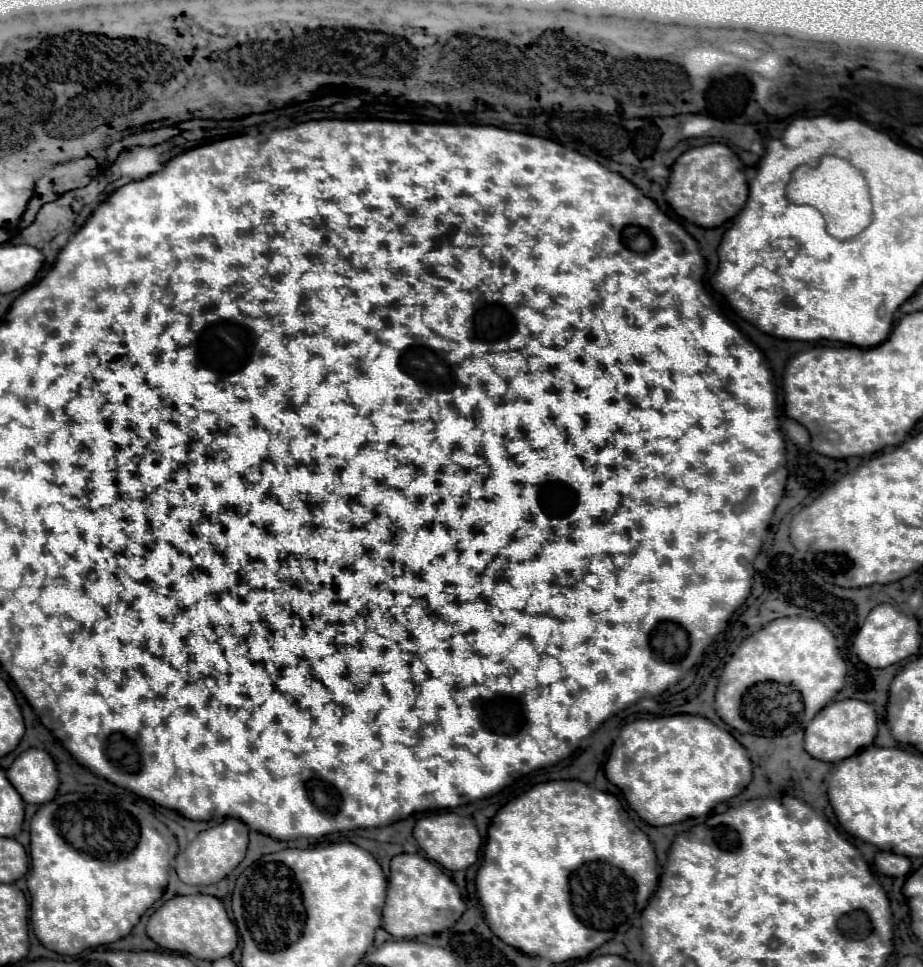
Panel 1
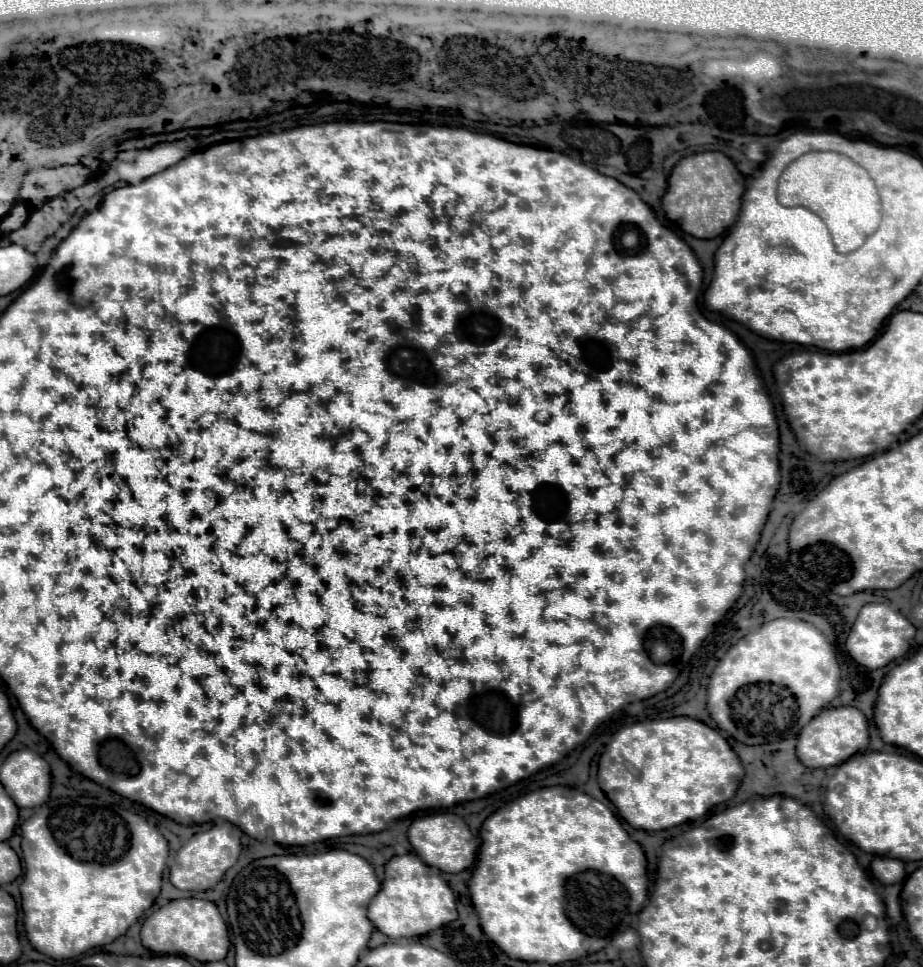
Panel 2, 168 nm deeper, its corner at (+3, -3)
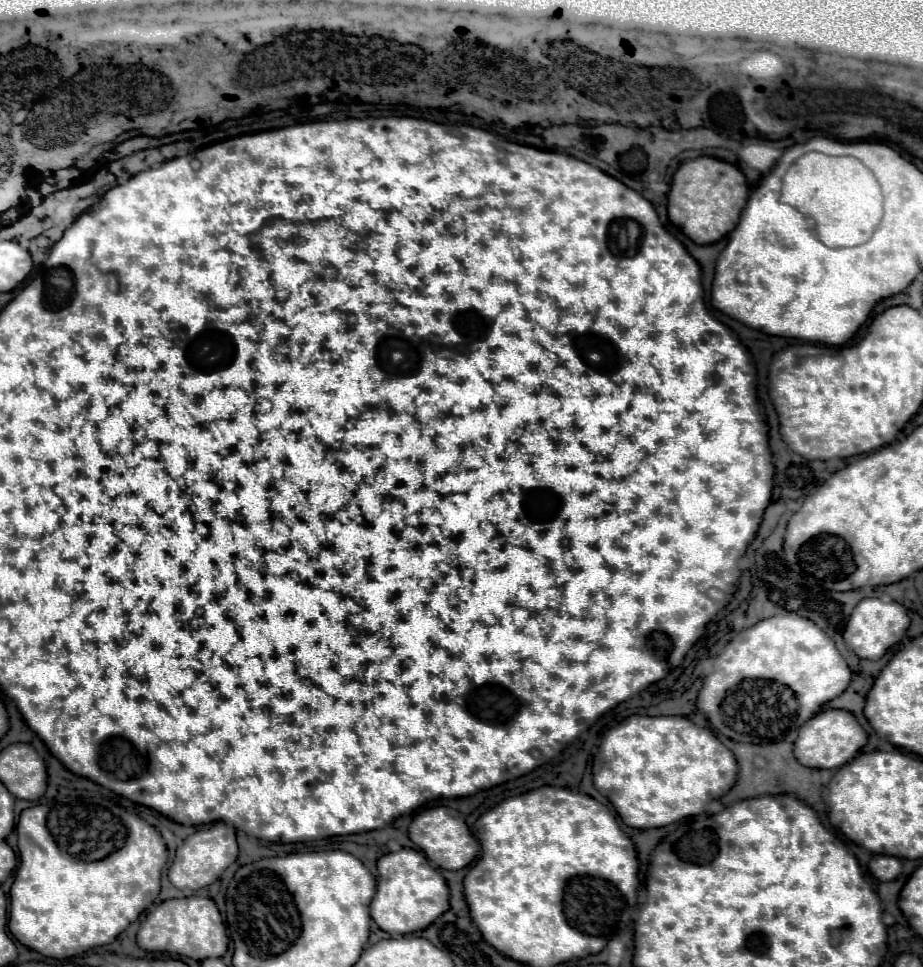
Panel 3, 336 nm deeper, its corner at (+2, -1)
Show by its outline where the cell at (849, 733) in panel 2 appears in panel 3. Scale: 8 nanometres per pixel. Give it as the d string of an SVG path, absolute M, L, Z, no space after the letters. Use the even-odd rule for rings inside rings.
M826 709L816 713L800 727L798 739L794 741L794 757L804 767L838 769L846 765L864 745L866 745L866 733L852 713L844 709Z

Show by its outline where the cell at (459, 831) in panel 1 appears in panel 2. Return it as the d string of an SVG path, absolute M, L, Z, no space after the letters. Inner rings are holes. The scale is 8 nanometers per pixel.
M433 813L419 817L411 823L407 837L421 861L425 861L431 867L437 867L443 873L461 873L467 867L471 867L479 847L479 839L469 831L467 823L455 813Z

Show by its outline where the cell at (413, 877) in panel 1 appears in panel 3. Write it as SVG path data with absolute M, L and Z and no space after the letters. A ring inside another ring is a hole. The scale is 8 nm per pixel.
M400 849L378 859L378 885L370 903L370 917L390 935L406 935L426 929L444 911L448 911L448 885L438 869L434 869L426 855L416 849Z

